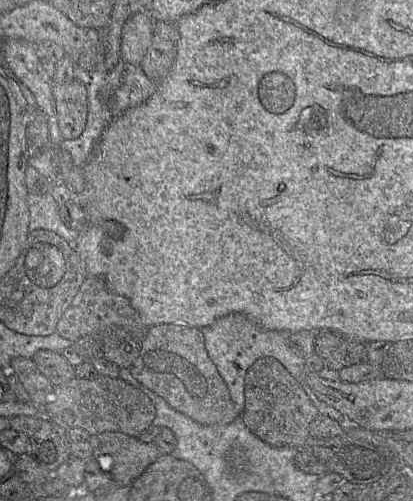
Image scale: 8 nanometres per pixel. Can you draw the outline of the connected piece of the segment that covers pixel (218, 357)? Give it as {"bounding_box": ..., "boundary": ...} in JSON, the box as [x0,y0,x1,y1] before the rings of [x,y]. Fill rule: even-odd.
{"bounding_box":[200,313,344,426],"boundary":[[[230,313],[215,320],[211,325],[200,328],[209,358],[215,364],[220,376],[226,383],[230,397],[240,416],[245,407],[245,377],[249,368],[261,357],[277,359],[294,376],[310,397],[319,414],[338,421],[343,426],[344,416],[332,406],[321,401],[305,382],[305,360],[291,346],[289,333],[264,329],[242,313]]]}

